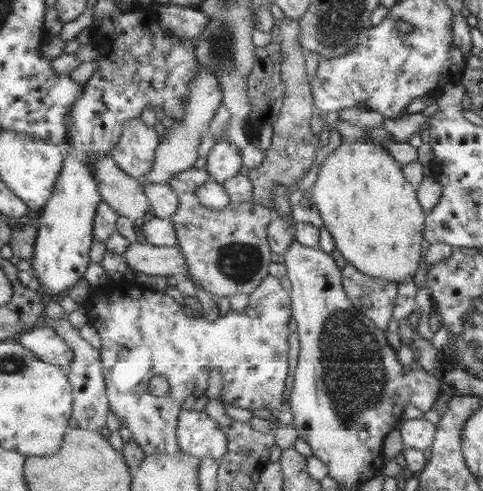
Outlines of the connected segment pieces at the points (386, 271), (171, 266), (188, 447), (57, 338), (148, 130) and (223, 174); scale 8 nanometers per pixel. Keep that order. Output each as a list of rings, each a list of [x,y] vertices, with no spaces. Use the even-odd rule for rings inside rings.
[[[366,140],[358,143],[342,142],[328,155],[319,157],[319,163],[321,168],[317,180],[309,191],[322,226],[329,232],[340,256],[360,273],[395,284],[417,278],[421,263],[420,243],[425,213],[416,199],[415,188],[403,177],[402,166],[389,155],[384,146]]]
[[[134,242],[130,244],[124,258],[129,268],[135,272],[164,277],[183,274],[187,279],[191,276],[185,253],[177,247],[161,247],[147,242],[144,244]]]
[[[183,409],[179,413],[177,440],[183,451],[198,459],[210,455],[219,462],[228,450],[228,440],[220,426],[202,411]]]
[[[35,326],[23,332],[16,339],[25,348],[37,353],[37,356],[51,364],[68,368],[73,364],[73,351],[67,341],[49,326]]]
[[[133,118],[124,125],[121,139],[111,153],[122,170],[143,184],[144,177],[152,172],[160,142],[155,128],[147,126],[141,118]]]
[[[219,140],[208,151],[200,167],[210,175],[210,180],[221,185],[239,173],[241,162],[240,149],[226,140]]]

